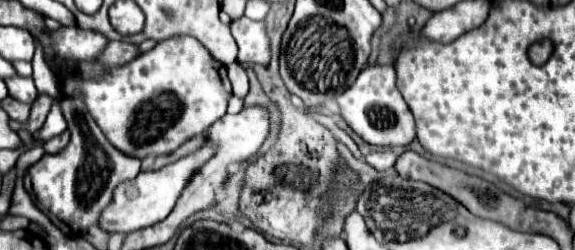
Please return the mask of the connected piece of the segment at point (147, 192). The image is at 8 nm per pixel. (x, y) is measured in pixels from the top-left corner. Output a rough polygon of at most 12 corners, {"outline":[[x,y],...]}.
{"outline":[[217,146],[119,184],[99,226],[129,234],[165,220]]}

